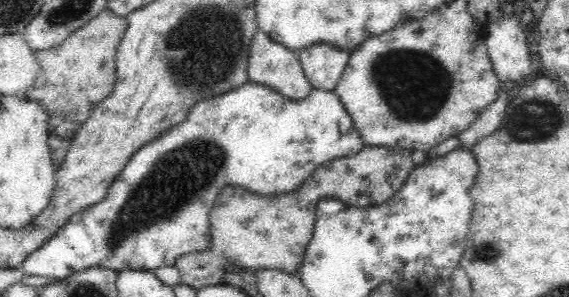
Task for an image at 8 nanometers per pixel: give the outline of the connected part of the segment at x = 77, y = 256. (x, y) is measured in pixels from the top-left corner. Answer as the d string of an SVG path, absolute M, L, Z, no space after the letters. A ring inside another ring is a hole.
M246 82L236 89L222 93L222 95L198 101L190 109L186 120L163 133L158 139L142 146L130 157L120 177L109 188L104 201L99 201L97 204L75 213L70 221L64 227L61 227L40 249L26 257L20 265L24 268L25 275L38 275L38 277L42 275L42 277L55 277L63 280L74 272L93 267L113 269L115 272L128 270L148 270L152 272L157 267L172 267L179 257L194 252L205 252L210 247L212 236L210 235L209 213L222 189L242 188L262 197L283 196L297 190L314 175L316 169L320 169L320 166L341 157L350 157L360 153L366 146L364 140L361 133L353 126L350 114L345 111L335 92L312 89L310 95L307 96L302 101L291 101L265 85Z

